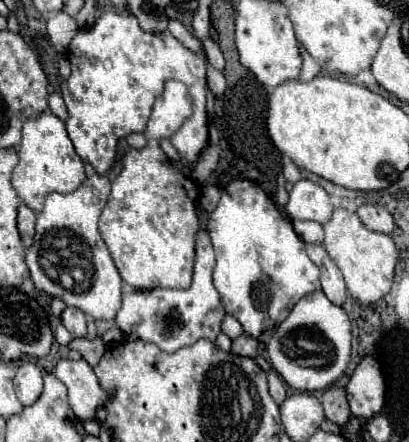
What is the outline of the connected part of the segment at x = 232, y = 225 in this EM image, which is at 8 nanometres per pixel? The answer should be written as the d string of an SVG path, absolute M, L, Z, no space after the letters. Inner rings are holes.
M235 179L222 190L220 202L208 218L208 234L216 252L216 266L212 278L216 290L222 296L222 306L242 324L244 334L248 334L250 338L260 338L262 332L284 322L292 306L304 294L320 290L320 270L306 256L304 242L294 232L292 222L280 214L276 204L256 182Z

